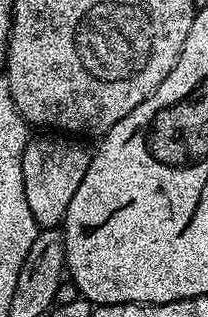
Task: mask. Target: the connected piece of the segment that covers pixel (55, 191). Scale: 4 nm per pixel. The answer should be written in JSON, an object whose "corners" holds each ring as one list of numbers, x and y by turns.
{"corners":[[40,133,37,137,29,138,26,149,22,153,22,177,24,178,24,192,26,205,30,205,30,213,34,217,37,228,56,229,61,226,66,217,66,209,70,209,70,197,78,193,78,185,82,185,82,177,86,177,86,169,90,165,92,156,89,148,84,148,83,142,72,137,65,137,60,133]]}

